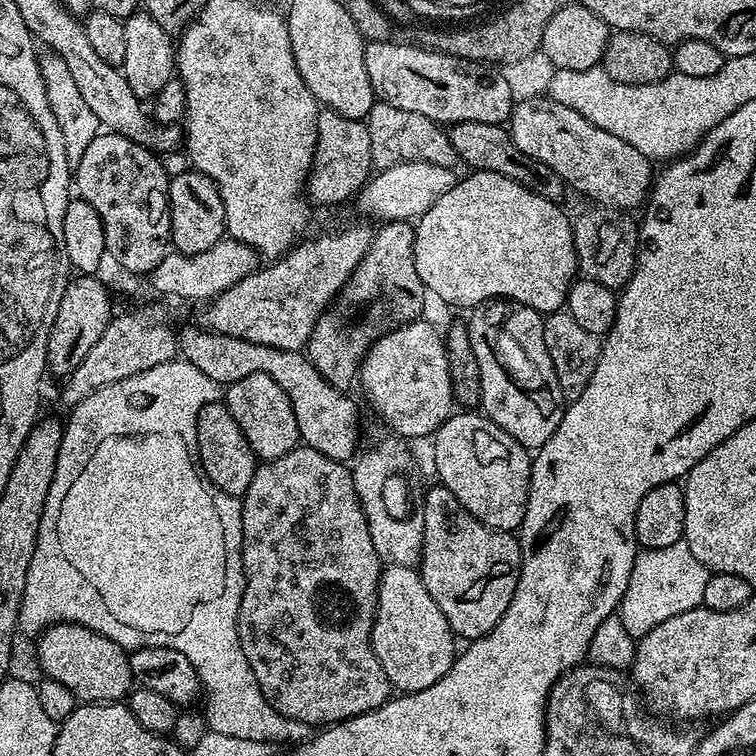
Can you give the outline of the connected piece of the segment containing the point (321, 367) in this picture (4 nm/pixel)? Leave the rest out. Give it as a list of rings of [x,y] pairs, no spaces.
[[[389,220],[381,223],[379,228],[362,262],[358,262],[354,274],[345,282],[338,297],[338,304],[344,308],[368,308],[373,325],[352,325],[344,313],[328,310],[320,315],[308,339],[306,355],[310,362],[326,382],[340,392],[348,392],[351,384],[357,383],[360,362],[373,343],[380,339],[381,330],[410,324],[423,313],[420,311],[424,308],[426,289],[414,266],[415,227],[406,220]]]

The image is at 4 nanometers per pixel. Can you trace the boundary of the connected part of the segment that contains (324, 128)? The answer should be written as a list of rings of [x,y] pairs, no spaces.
[[[321,107],[316,129],[316,153],[312,159],[312,168],[308,171],[306,195],[313,205],[351,201],[374,172],[368,125],[364,120],[346,118],[332,108]]]

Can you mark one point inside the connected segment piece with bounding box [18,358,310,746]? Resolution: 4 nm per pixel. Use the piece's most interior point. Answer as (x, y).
(118, 551)

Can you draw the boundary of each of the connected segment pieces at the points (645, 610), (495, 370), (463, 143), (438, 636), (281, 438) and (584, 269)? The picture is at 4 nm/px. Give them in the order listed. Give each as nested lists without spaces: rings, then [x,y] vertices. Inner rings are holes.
[[[683,539],[674,542],[674,546],[637,551],[626,594],[620,599],[620,621],[633,638],[650,634],[654,626],[662,626],[662,622],[675,618],[677,614],[701,607],[709,575],[708,568],[690,554],[690,546]]]
[[[474,317],[466,320],[470,334],[470,346],[474,346],[474,358],[478,358],[478,374],[480,375],[480,404],[483,415],[493,420],[498,427],[506,430],[510,438],[514,438],[523,448],[538,450],[558,430],[558,422],[562,422],[566,401],[564,396],[526,396],[526,390],[520,392],[520,384],[514,388],[506,382],[500,372],[500,364],[496,362],[496,350],[492,342],[484,342],[484,330],[476,328]],[[518,390],[518,396],[516,396]]]
[[[458,122],[447,129],[450,142],[456,151],[457,161],[464,160],[472,170],[502,174],[530,190],[534,194],[544,196],[548,200],[563,201],[566,185],[563,180],[546,166],[546,162],[538,162],[538,158],[530,158],[514,146],[511,131],[504,124],[491,124],[490,122]]]
[[[389,564],[381,571],[380,589],[376,595],[376,621],[372,627],[372,649],[397,693],[407,694],[426,690],[442,678],[450,670],[450,666],[458,655],[457,637],[452,631],[450,622],[446,622],[446,614],[438,610],[438,602],[430,598],[430,590],[422,582],[416,568],[407,568],[397,564]]]
[[[250,374],[227,385],[226,403],[230,414],[234,414],[234,422],[238,422],[242,434],[246,434],[246,442],[250,442],[261,461],[277,460],[298,447],[300,435],[298,422],[294,422],[294,406],[290,406],[290,398],[269,374]]]
[[[603,206],[589,207],[589,212],[584,212],[580,217],[575,217],[572,226],[574,238],[574,250],[579,271],[587,279],[594,282],[602,282],[602,286],[613,290],[619,290],[628,283],[636,269],[636,249],[640,247],[640,233],[635,219],[631,220],[627,211],[619,208],[606,208]]]

